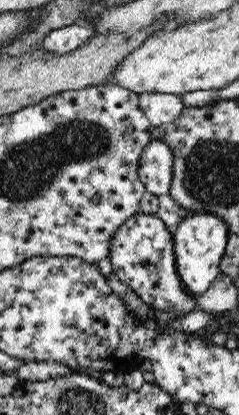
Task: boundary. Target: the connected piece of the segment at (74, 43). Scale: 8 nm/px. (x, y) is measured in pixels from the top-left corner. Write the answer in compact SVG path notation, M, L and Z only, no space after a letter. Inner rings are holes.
M76 23L47 33L39 48L42 52L63 56L79 49L85 45L93 36L95 31L91 23Z

